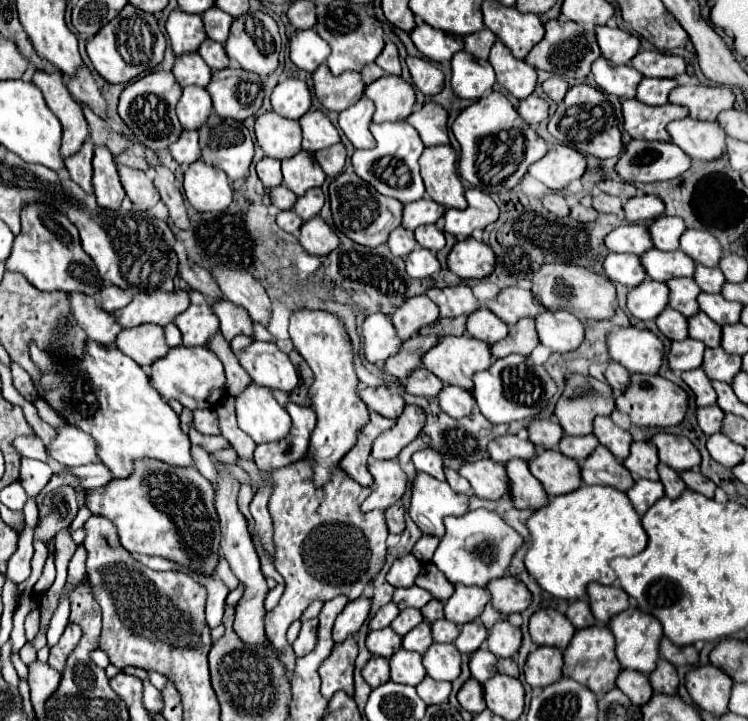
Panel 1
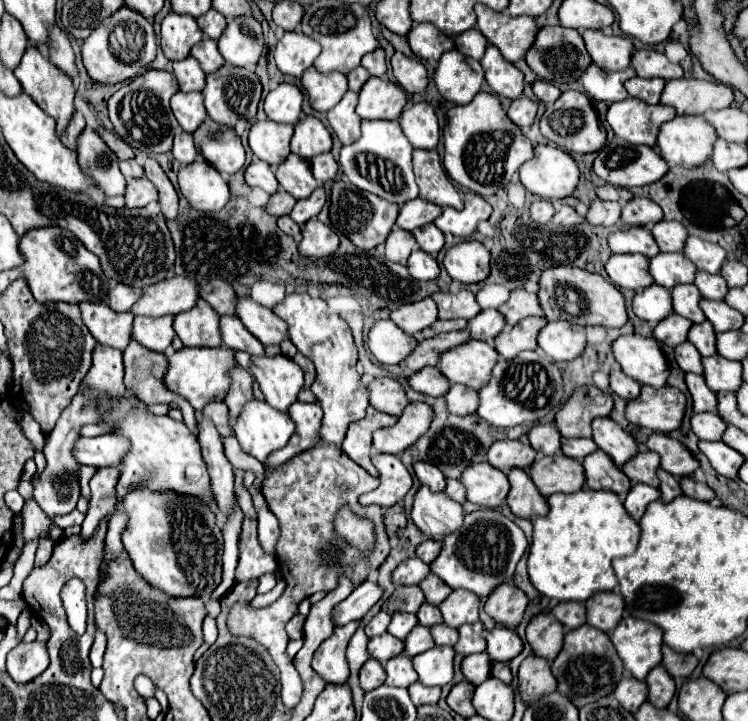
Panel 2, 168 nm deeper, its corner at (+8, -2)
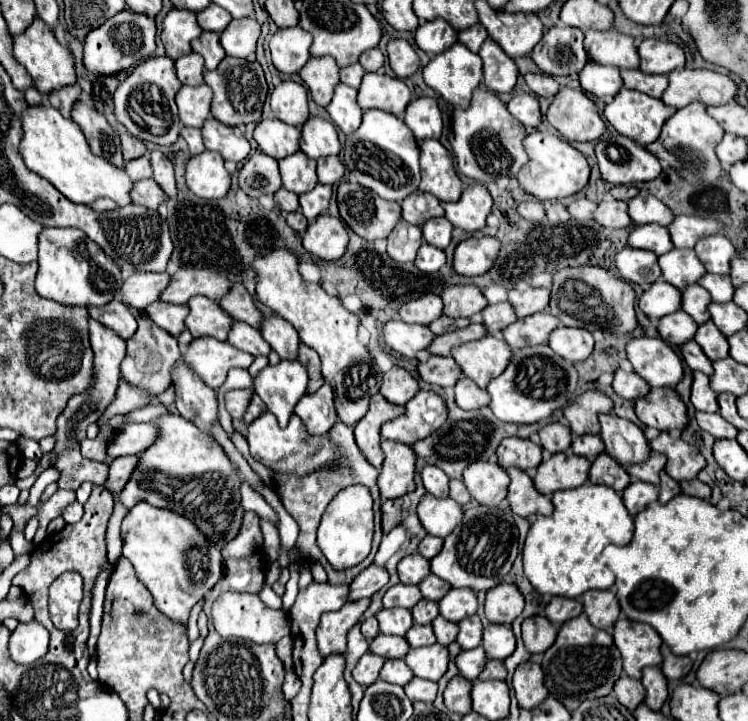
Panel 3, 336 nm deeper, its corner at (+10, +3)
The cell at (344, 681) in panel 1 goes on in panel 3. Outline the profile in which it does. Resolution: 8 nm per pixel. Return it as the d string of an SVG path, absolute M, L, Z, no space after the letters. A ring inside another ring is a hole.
M370 599L348 601L340 611L324 613L320 625L316 629L318 649L322 657L330 653L344 653L346 651L346 635L348 631L360 621L362 613L368 609Z

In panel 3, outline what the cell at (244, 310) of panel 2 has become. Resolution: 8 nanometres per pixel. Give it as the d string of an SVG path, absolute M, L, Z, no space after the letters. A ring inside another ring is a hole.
M278 315L264 317L262 335L270 343L270 347L280 355L280 359L298 359L300 337L296 329Z

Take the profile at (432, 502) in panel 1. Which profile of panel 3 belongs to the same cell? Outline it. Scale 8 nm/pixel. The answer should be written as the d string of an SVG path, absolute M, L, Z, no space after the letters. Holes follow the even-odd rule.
M424 495L418 505L418 517L430 535L444 539L456 525L462 523L462 507L450 497L438 499Z

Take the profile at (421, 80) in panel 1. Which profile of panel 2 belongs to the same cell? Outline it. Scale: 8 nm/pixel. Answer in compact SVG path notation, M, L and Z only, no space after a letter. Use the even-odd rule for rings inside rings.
M396 52L392 56L392 68L394 68L394 76L398 80L398 84L410 92L410 94L416 94L416 92L424 92L426 86L428 86L428 72L424 68L424 64L416 58L408 58L404 56L402 52Z

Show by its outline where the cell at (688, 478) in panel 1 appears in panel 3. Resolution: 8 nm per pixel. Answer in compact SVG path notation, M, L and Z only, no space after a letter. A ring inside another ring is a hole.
M698 479L694 481L682 481L680 483L682 493L684 495L692 495L692 497L700 497L700 499L710 499L710 487Z

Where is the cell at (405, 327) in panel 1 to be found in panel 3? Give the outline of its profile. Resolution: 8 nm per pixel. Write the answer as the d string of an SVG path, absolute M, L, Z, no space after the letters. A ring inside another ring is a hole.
M428 293L416 301L408 301L400 307L400 319L404 323L430 325L442 315L442 299L434 293Z

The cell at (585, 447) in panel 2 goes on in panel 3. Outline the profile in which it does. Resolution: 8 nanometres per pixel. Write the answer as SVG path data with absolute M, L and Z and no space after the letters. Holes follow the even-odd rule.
M572 435L572 451L592 461L604 451L604 443L598 435Z

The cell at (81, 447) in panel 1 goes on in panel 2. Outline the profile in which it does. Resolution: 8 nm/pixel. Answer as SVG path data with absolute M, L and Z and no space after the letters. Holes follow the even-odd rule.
M104 434L96 438L80 438L74 442L74 458L78 464L88 464L94 468L118 466L126 454L126 438L118 434Z

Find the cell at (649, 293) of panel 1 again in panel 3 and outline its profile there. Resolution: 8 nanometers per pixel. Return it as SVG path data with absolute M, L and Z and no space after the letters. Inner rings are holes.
M658 279L652 283L650 289L646 289L638 301L638 307L650 317L650 319L660 319L664 315L670 315L678 311L682 305L682 293L680 289L672 287L664 279Z

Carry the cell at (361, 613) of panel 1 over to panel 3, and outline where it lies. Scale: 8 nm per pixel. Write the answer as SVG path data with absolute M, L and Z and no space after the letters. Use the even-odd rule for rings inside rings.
M372 563L370 567L366 567L352 583L350 583L350 601L356 599L364 599L364 597L372 597L380 587L384 587L388 583L388 571L376 563Z

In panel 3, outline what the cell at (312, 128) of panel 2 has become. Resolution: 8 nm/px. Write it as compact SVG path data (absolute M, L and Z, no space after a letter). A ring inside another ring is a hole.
M310 117L302 127L300 151L312 159L330 157L340 153L340 141L336 127L320 117Z

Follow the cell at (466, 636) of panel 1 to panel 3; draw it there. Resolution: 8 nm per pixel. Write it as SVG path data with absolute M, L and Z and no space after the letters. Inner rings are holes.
M472 615L472 617L466 617L464 621L458 623L460 631L458 631L458 645L462 649L474 649L480 645L482 641L482 623L480 623L480 617L478 615Z

